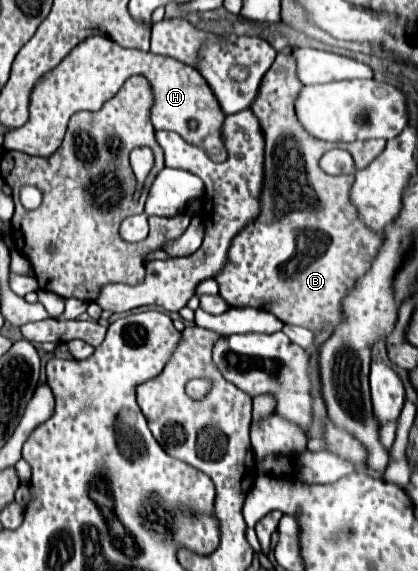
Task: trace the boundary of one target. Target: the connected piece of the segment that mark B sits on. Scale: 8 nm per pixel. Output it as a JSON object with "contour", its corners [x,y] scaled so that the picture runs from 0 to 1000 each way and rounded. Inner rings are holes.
{"contour":[[[687,84],[663,91],[653,116],[624,144],[620,168],[600,186],[634,238],[634,329],[624,343],[624,375],[605,392],[596,392],[596,399],[562,413],[543,466],[514,490],[524,494],[524,515],[553,539],[629,539],[658,550],[677,567],[711,567],[739,578],[797,585],[801,574],[825,564],[816,525],[844,508],[844,501],[854,501],[854,490],[883,476],[883,462],[916,427],[916,406],[888,406],[844,361],[835,336],[849,312],[787,308],[763,294],[763,280],[782,263],[821,259],[844,273],[849,291],[864,298],[878,294],[878,287],[902,277],[911,263],[921,263],[921,245],[792,252],[749,242],[730,224],[720,224],[706,200],[706,175],[720,154],[725,147],[711,140],[711,109],[701,105],[701,88]]]}

